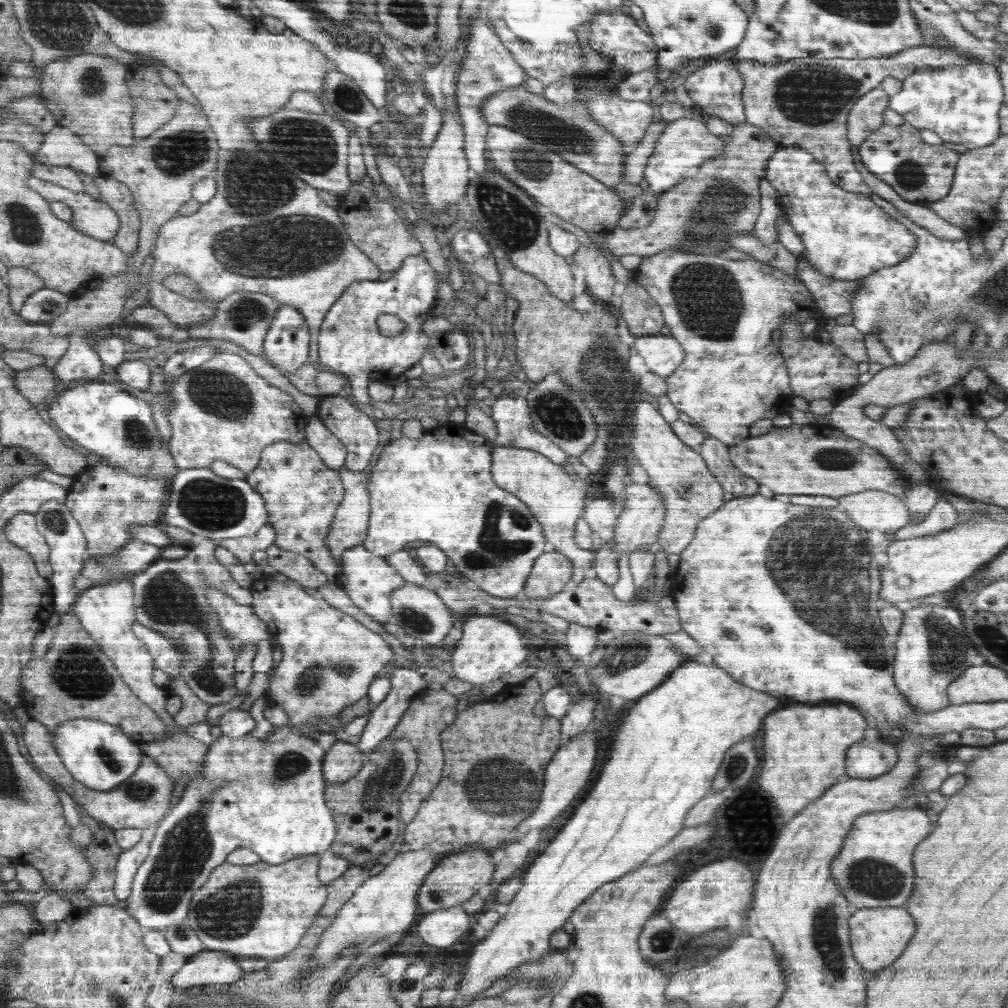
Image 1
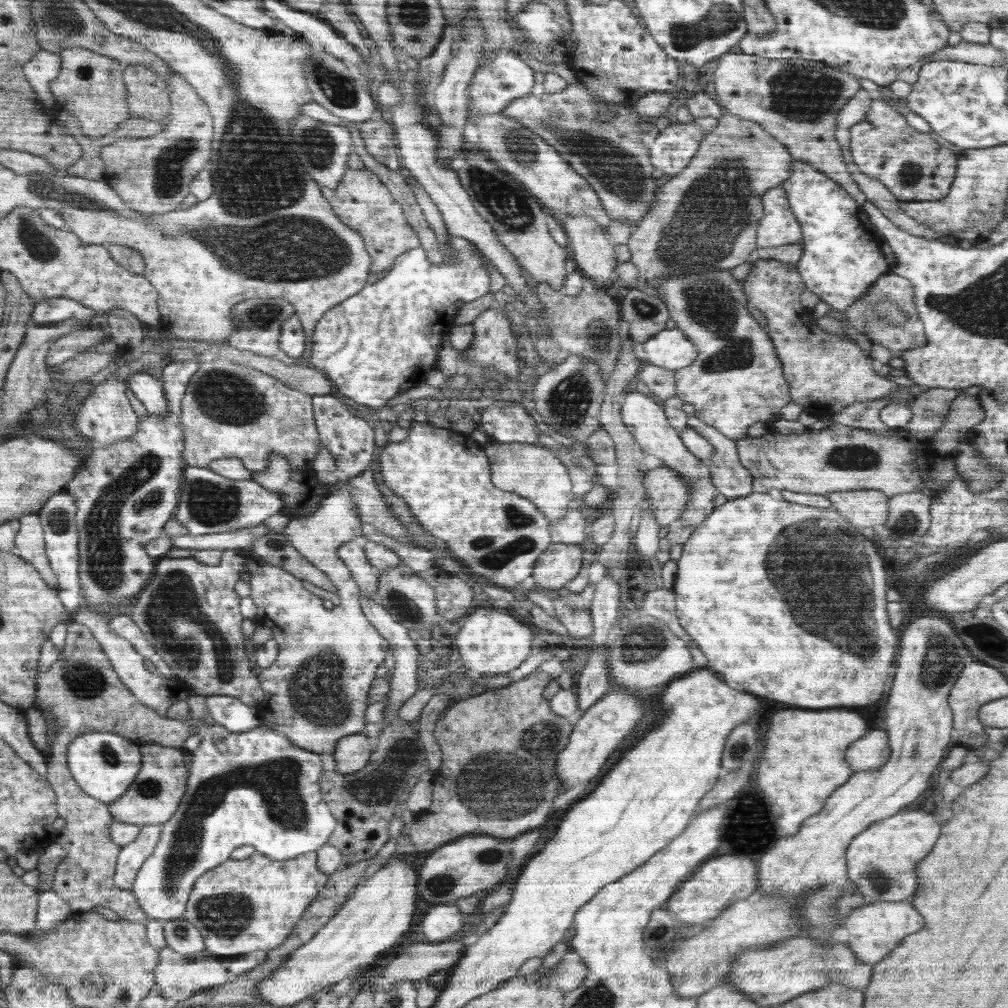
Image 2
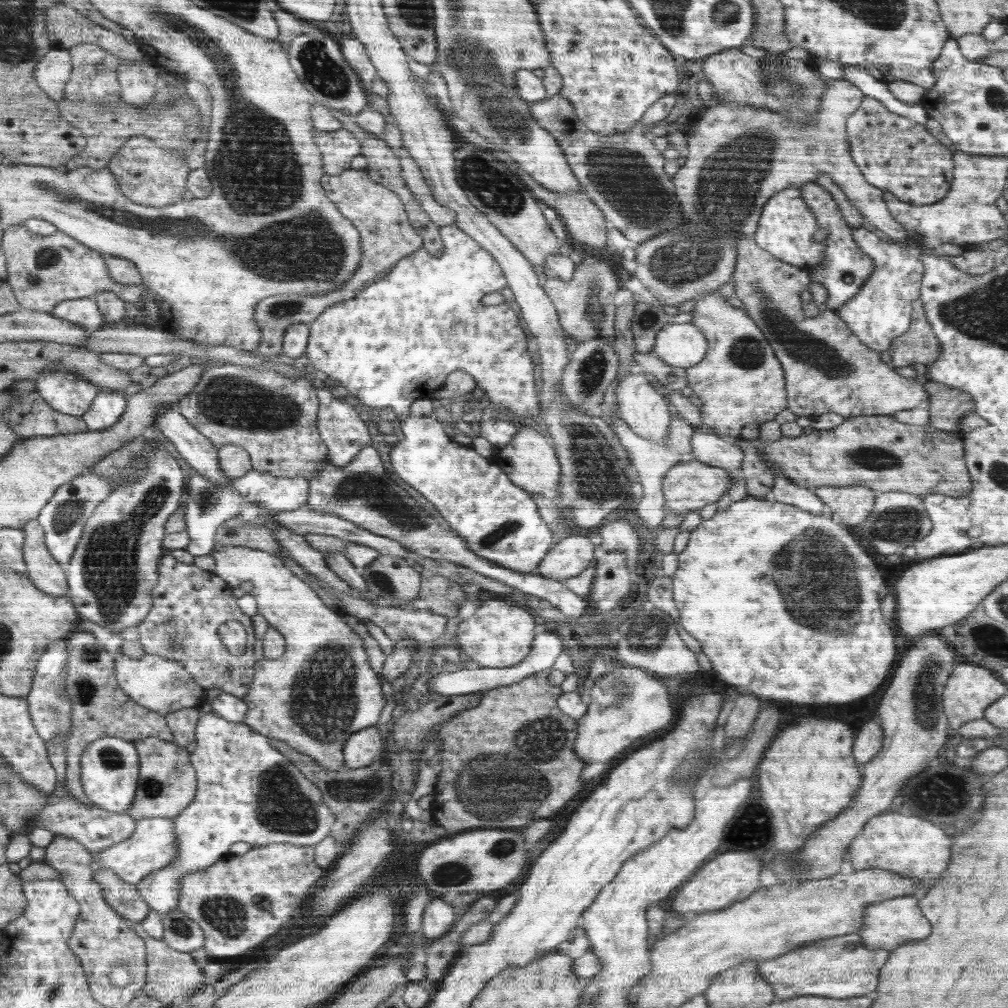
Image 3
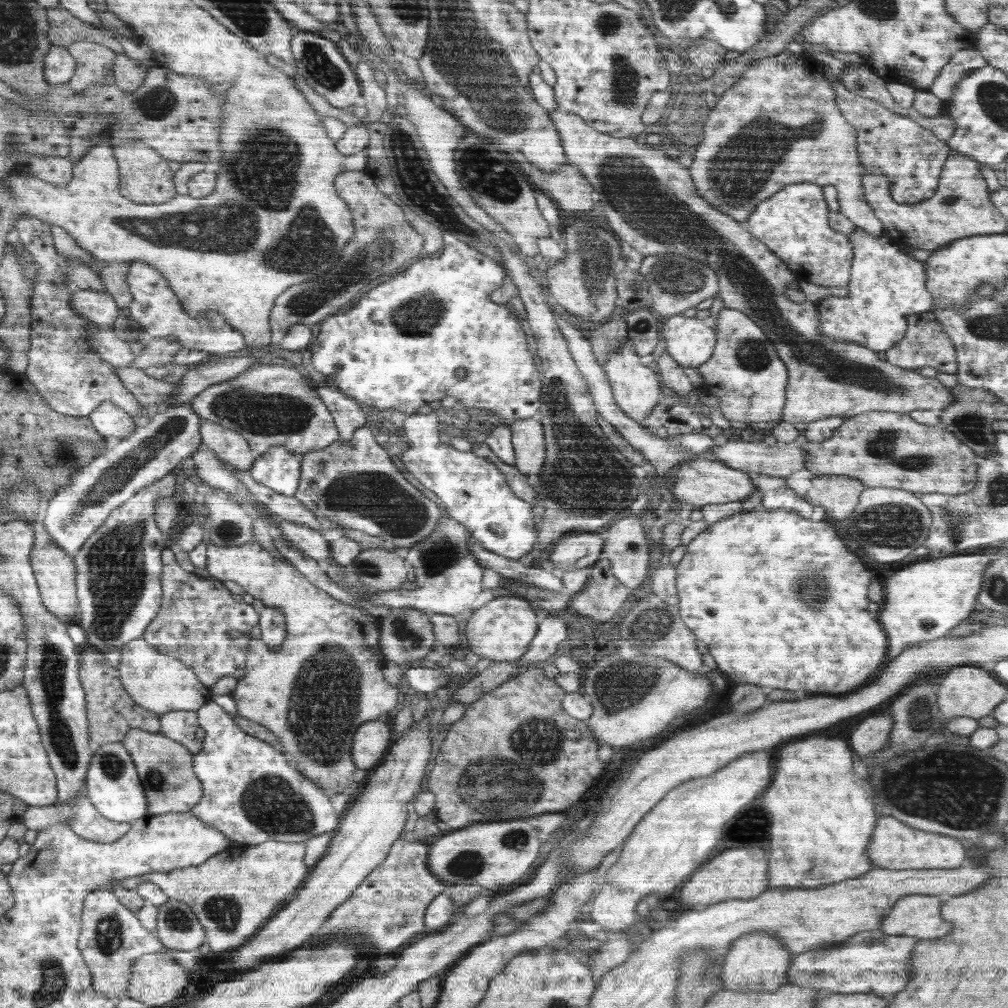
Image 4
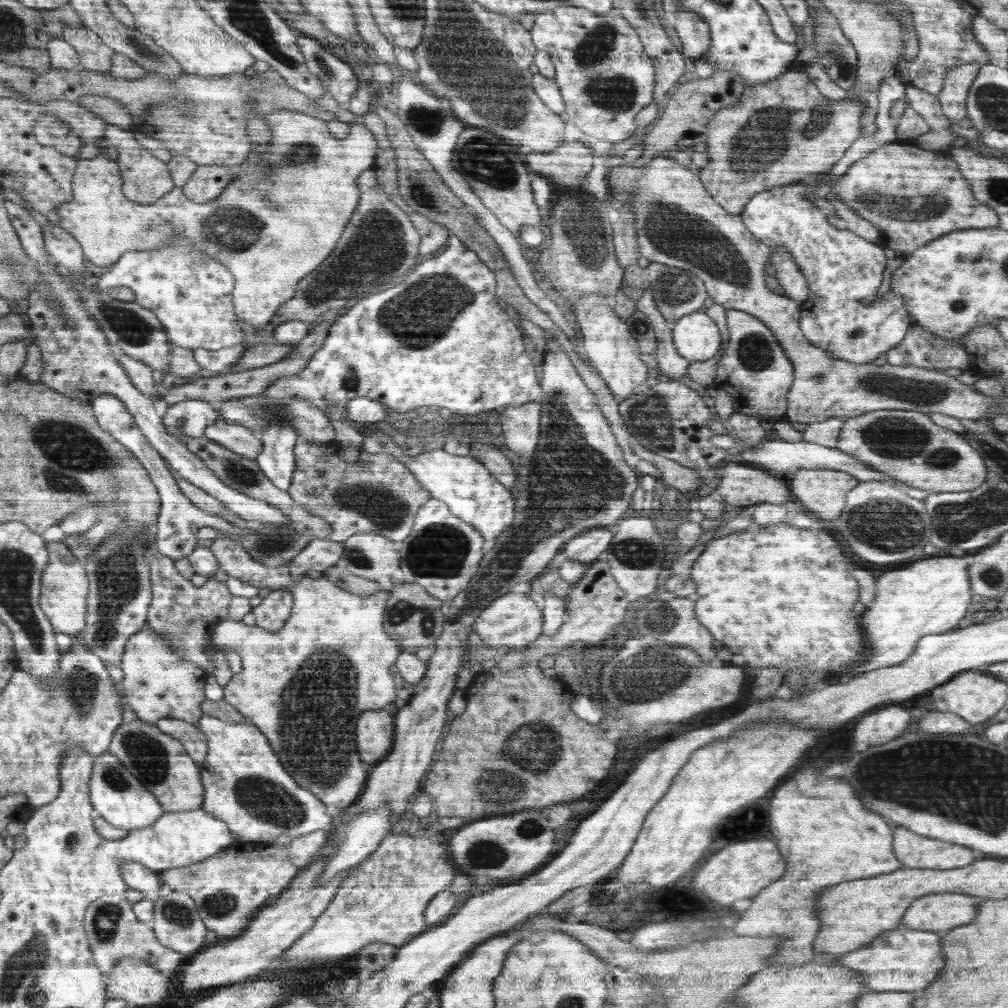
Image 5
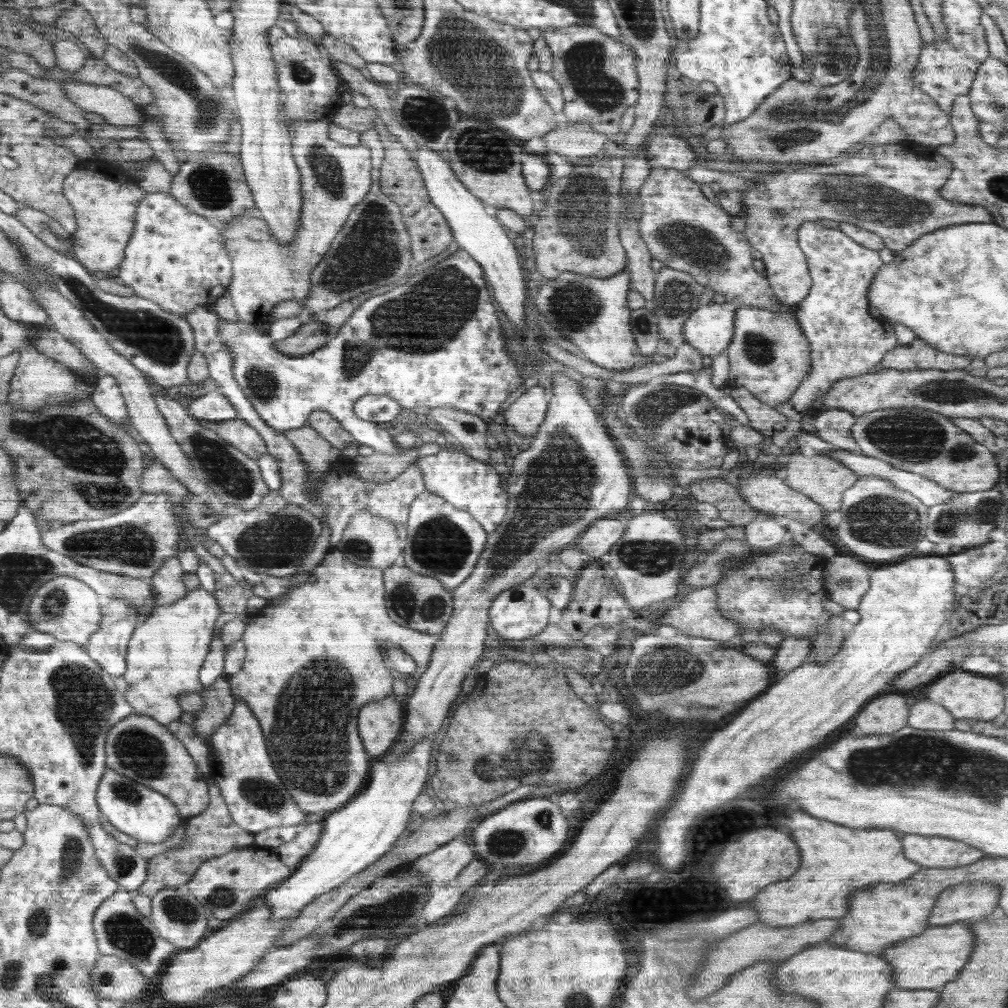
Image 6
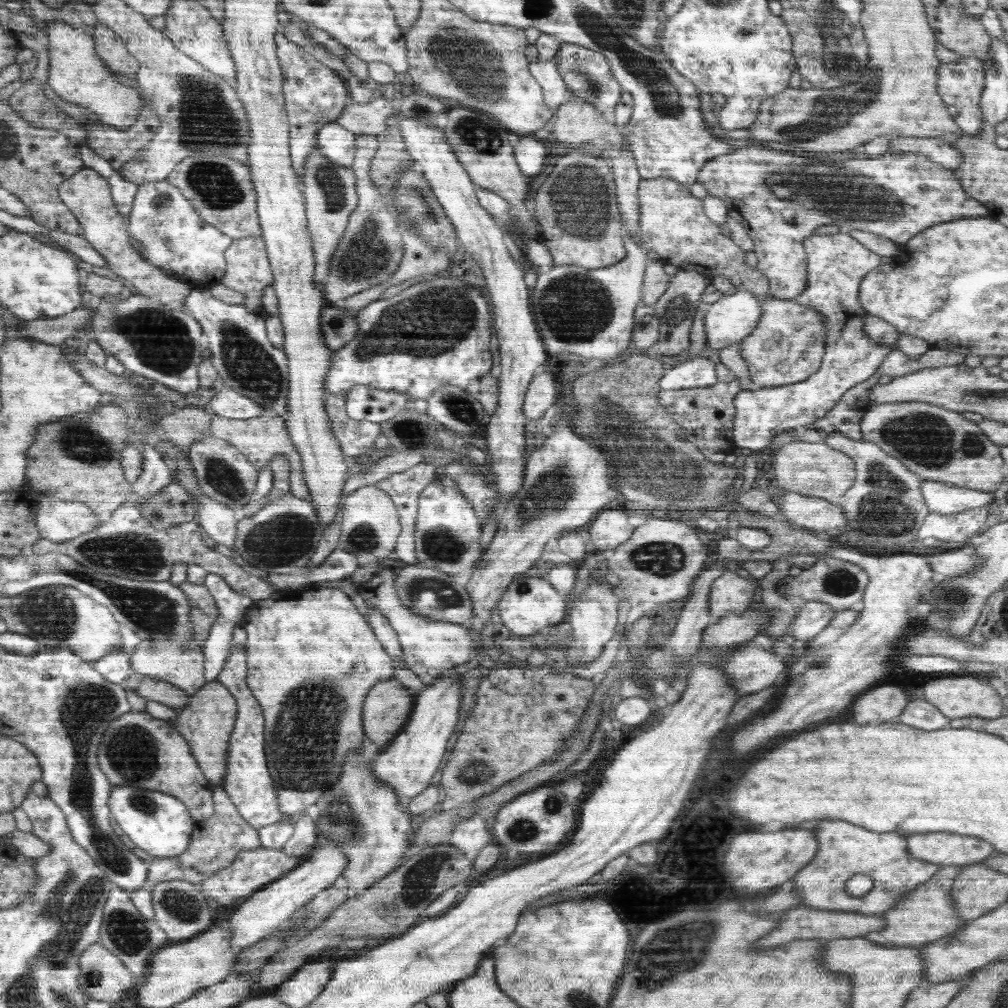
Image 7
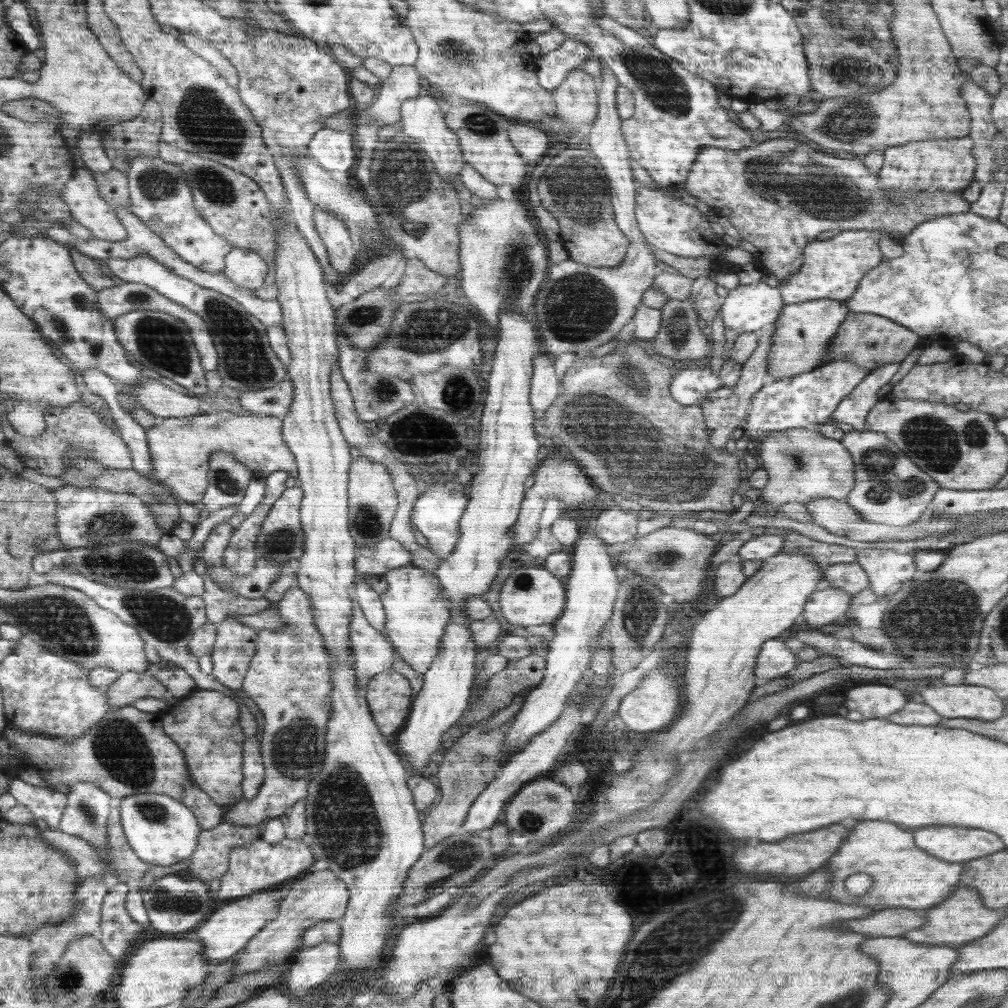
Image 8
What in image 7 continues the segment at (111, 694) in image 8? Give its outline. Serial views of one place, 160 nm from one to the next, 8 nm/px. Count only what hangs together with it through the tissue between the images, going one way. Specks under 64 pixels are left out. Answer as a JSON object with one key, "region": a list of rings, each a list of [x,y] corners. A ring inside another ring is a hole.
{"region":[[[130,672],[123,684],[124,689],[132,690],[146,700],[160,701],[179,711],[190,700],[191,695],[169,682]]]}

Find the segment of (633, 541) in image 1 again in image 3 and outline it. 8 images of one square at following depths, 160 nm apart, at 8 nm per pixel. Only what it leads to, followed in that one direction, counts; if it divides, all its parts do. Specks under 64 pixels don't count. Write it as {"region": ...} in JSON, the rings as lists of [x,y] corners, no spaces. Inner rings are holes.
{"region":[[[698,460],[689,461],[688,464],[676,464],[674,468],[668,470],[662,482],[666,511],[674,515],[700,511],[706,505],[718,502],[728,492],[728,486],[734,479],[733,472],[703,464]]]}

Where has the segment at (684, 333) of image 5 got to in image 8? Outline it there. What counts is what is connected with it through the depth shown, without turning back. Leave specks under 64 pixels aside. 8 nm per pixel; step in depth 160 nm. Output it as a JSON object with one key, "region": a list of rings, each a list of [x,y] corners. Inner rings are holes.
{"region":[[[760,280],[730,289],[719,314],[726,328],[752,332],[773,324],[784,304],[779,287]]]}

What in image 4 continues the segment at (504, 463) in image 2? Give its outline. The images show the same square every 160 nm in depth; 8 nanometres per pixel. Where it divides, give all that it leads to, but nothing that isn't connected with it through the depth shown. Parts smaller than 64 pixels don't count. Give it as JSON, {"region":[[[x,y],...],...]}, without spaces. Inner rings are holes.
{"region":[[[540,414],[534,415],[533,418],[517,420],[510,428],[511,443],[515,452],[513,466],[526,476],[540,475],[547,454]]]}

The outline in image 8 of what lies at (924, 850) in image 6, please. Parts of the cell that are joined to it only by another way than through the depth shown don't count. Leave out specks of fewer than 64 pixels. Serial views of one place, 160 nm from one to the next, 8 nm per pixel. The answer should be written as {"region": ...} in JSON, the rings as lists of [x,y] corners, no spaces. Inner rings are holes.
{"region":[[[925,826],[912,831],[918,848],[946,862],[970,862],[1005,849],[1002,839],[984,828]]]}

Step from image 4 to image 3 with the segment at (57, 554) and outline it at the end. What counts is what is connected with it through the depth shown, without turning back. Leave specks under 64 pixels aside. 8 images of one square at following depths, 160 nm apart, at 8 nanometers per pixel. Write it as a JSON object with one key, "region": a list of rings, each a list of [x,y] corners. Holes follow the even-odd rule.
{"region":[[[38,519],[29,520],[23,530],[26,536],[24,559],[28,565],[27,576],[39,589],[52,596],[68,596],[66,567],[62,567],[46,548],[45,533]]]}

